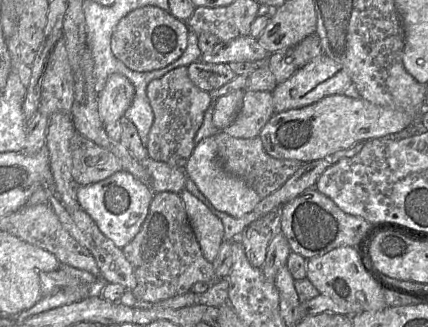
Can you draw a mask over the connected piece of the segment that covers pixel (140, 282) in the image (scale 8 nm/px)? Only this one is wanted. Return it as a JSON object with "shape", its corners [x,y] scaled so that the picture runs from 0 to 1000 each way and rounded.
{"shape":[[[397,584],[360,590],[346,657],[325,709],[285,765],[311,820],[320,869],[306,893],[327,930],[360,930],[437,896],[458,862],[498,869],[509,859],[495,801],[484,798],[472,777],[423,602]]]}

